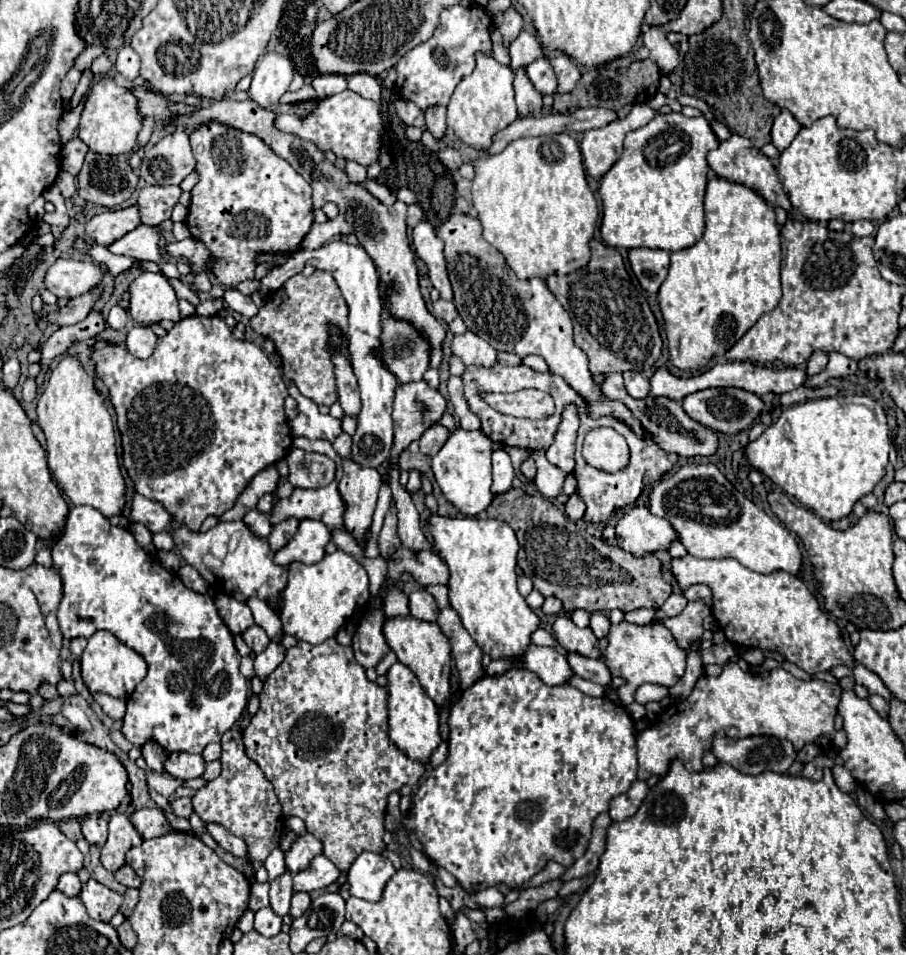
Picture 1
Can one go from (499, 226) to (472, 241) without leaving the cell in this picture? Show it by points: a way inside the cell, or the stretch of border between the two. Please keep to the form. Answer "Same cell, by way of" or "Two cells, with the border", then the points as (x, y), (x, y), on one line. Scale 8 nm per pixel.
Two cells, with the border (475, 215), (482, 224), (484, 239), (502, 253), (506, 260), (506, 265), (521, 280), (528, 280), (534, 277), (546, 280)

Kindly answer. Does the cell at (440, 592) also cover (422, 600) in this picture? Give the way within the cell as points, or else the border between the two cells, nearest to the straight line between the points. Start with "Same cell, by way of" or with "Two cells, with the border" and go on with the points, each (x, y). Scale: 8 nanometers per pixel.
Two cells, with the border (423, 588), (426, 589), (428, 593), (431, 593), (434, 596), (434, 599), (438, 604), (437, 622)

